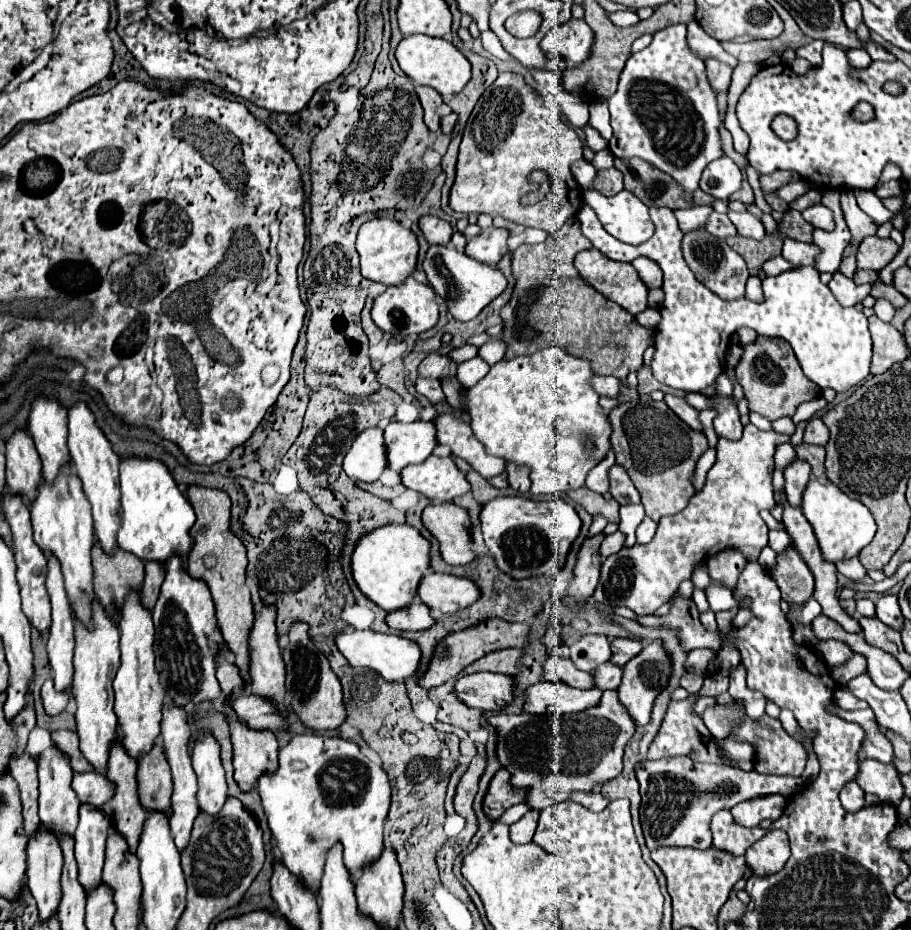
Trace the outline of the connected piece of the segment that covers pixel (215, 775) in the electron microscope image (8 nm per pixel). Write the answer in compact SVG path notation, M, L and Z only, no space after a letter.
M201 732L201 736L197 738L191 760L199 780L199 810L209 816L217 816L227 800L227 784L219 756L219 744L209 732Z

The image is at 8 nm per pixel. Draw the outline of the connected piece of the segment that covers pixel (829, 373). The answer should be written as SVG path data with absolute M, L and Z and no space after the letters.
M584 199L579 207L579 212L577 212L577 220L581 224L581 232L607 258L617 260L617 262L631 262L633 258L645 256L661 268L661 272L663 272L663 286L661 288L663 288L665 298L663 298L663 304L659 308L661 322L655 326L655 354L651 360L653 376L661 384L671 386L675 390L683 390L683 392L701 392L703 388L711 386L715 382L715 378L725 370L725 354L727 354L727 348L731 342L731 334L741 326L753 328L761 336L777 336L777 338L787 340L791 344L799 364L803 366L805 376L821 388L831 388L835 392L847 392L849 388L861 384L869 376L871 336L867 330L867 318L863 316L863 312L857 312L855 308L843 308L835 300L829 286L819 280L819 272L813 266L803 266L799 270L783 272L775 278L769 278L769 276L763 278L763 302L753 302L747 296L743 296L739 300L723 300L715 292L705 288L693 276L689 266L685 264L685 260L681 256L683 232L677 228L677 220L675 220L671 210L655 208L655 206L651 208L651 222L655 224L655 234L639 246L625 244L625 242L609 236L609 232L605 232L605 228L597 220L595 212L589 208Z

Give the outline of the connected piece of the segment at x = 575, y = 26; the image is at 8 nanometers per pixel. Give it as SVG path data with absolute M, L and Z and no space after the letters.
M569 20L567 24L549 32L541 48L547 58L567 60L571 64L581 64L589 56L589 48L593 44L593 30L583 20Z

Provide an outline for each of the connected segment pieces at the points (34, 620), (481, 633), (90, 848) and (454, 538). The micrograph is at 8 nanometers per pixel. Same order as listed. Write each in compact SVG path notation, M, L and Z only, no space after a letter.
M3 492L3 512L5 520L11 526L13 532L13 552L17 562L17 582L21 588L21 600L23 600L23 614L29 618L31 626L35 626L41 634L49 632L51 626L51 608L49 608L49 594L45 590L45 576L47 576L47 558L37 548L33 540L33 528L29 520L29 506L19 496L9 496L9 492Z
M489 618L489 620L483 620L475 626L469 626L465 630L451 632L449 636L439 640L437 646L433 648L433 658L429 662L429 668L417 680L417 684L421 688L439 686L439 684L447 682L449 678L457 678L469 664L473 664L475 660L479 660L481 656L485 656L489 652L495 652L501 648L521 648L527 644L527 630L529 630L529 624L509 624L501 618Z
M83 804L79 808L79 826L75 832L75 858L79 866L79 882L89 896L101 886L101 870L105 864L105 840L111 820L97 808Z
M447 502L447 504L429 504L423 510L423 526L435 536L439 542L441 558L447 564L461 566L469 564L475 558L471 550L471 534L469 534L469 514L467 510Z

